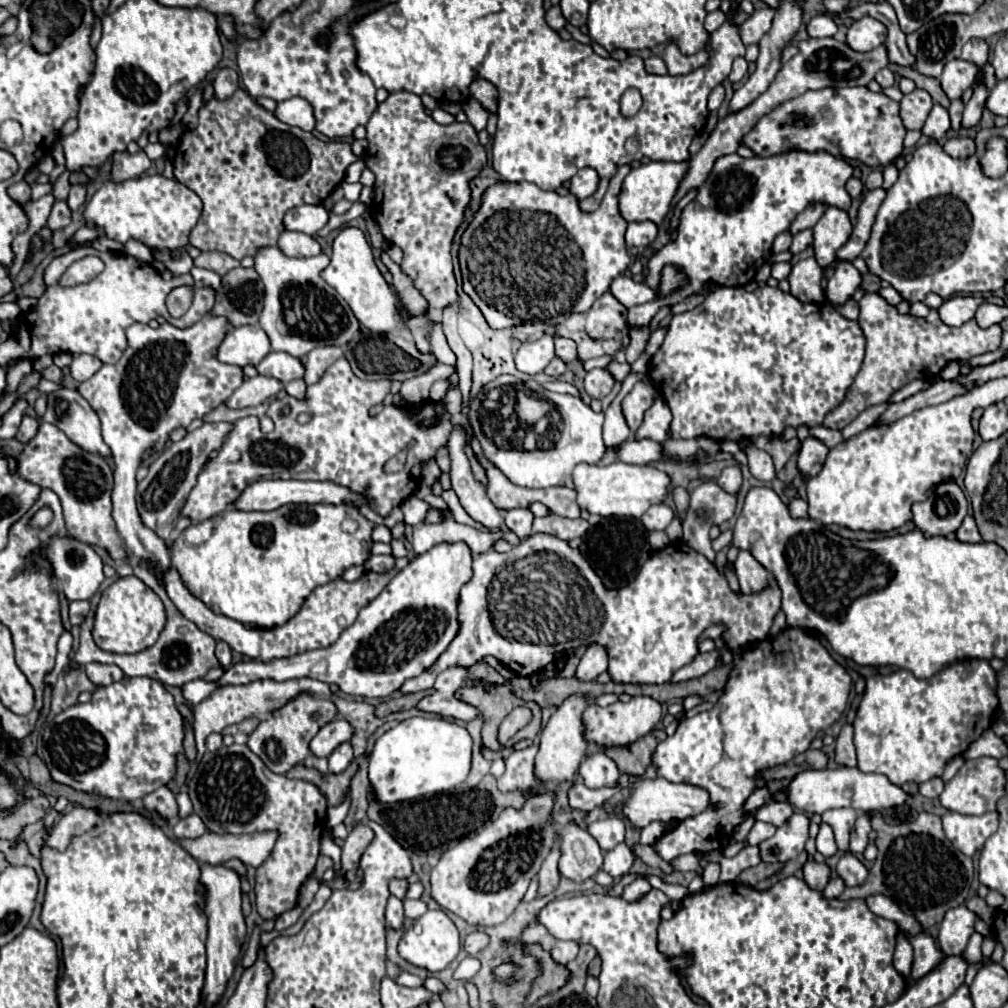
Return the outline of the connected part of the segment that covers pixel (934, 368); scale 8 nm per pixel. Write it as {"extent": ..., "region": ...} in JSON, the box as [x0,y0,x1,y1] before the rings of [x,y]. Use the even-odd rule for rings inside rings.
{"extent":[824,292,1002,430],"region":[[[866,292],[860,304],[858,324],[866,336],[866,356],[860,368],[860,374],[848,388],[848,394],[840,406],[840,410],[832,410],[828,418],[824,418],[824,426],[832,430],[842,430],[848,426],[860,412],[866,408],[886,402],[896,390],[906,386],[912,380],[932,380],[952,358],[972,358],[976,354],[992,352],[1000,348],[1002,328],[990,326],[982,330],[976,320],[968,320],[960,328],[946,326],[936,312],[928,318],[916,316],[900,316],[894,306],[890,306],[878,292]]]}

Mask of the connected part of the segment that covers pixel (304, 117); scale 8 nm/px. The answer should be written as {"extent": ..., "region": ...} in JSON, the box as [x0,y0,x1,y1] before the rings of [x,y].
{"extent":[274,98,314,132],"region":[[[290,98],[286,102],[280,102],[274,110],[274,116],[288,124],[288,126],[296,126],[302,128],[306,132],[314,130],[314,114],[312,114],[312,106],[308,106],[308,102],[304,102],[304,98]]]}

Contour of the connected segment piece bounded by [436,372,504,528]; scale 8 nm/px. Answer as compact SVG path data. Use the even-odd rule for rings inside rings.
M458 372L450 374L446 380L448 380L448 384L450 384L448 390L446 390L446 396L444 396L442 400L438 400L436 404L442 404L442 406L444 406L446 414L450 416L450 422L452 422L452 432L450 432L450 438L448 438L448 450L450 450L450 460L452 460L452 466L450 466L452 488L454 488L454 492L458 494L460 504L462 504L462 508L470 514L470 518L474 518L476 522L480 522L480 524L486 526L486 528L500 528L500 526L504 526L502 512L490 502L484 484L474 478L470 460L468 460L468 456L466 456L468 430L466 430L466 418L464 418L464 414L462 414L462 394L460 394L460 388L458 388Z

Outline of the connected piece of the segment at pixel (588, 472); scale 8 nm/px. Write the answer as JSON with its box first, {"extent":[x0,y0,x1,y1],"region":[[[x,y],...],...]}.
{"extent":[572,460,668,518],"region":[[[616,460],[608,466],[596,464],[578,464],[572,472],[572,482],[576,490],[576,502],[580,510],[600,516],[632,516],[640,518],[652,504],[660,504],[668,494],[668,476],[650,466],[636,466]]]}

